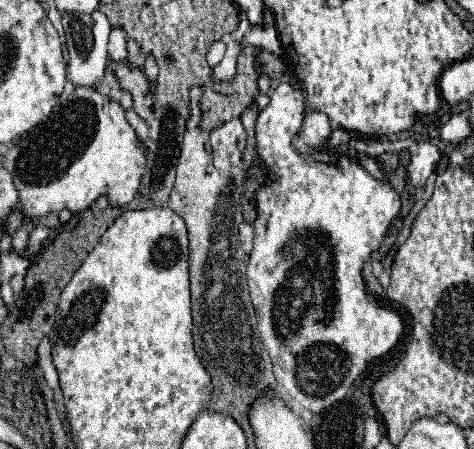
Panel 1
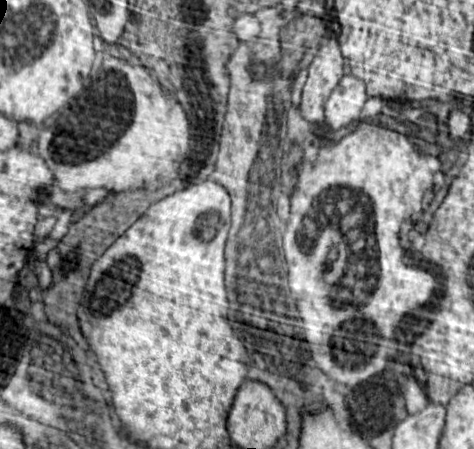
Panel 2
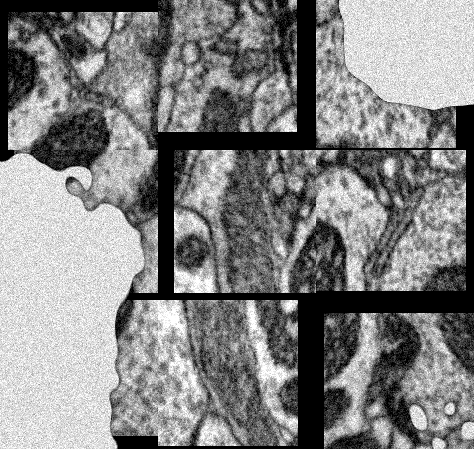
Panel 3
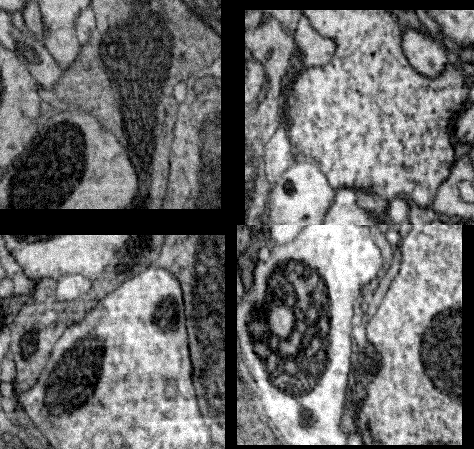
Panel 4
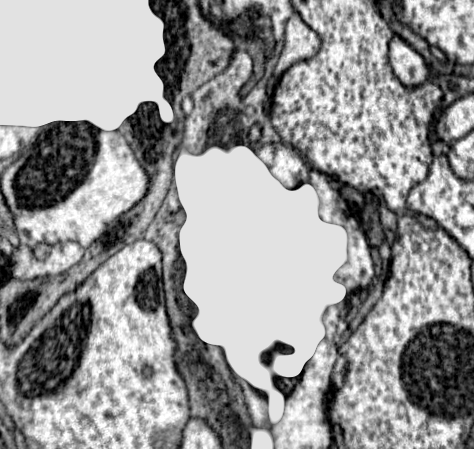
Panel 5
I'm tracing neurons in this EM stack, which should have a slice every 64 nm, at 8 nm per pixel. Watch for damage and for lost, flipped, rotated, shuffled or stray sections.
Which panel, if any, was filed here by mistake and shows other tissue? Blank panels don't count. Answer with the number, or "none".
none

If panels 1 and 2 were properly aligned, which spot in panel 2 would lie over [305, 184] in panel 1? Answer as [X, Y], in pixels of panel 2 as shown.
[339, 147]

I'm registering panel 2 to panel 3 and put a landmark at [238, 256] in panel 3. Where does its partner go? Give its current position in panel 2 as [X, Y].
[250, 227]

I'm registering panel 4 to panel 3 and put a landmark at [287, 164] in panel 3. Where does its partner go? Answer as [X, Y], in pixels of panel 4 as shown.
[267, 213]

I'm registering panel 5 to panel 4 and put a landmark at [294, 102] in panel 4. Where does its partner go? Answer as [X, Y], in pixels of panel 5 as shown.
[280, 88]

